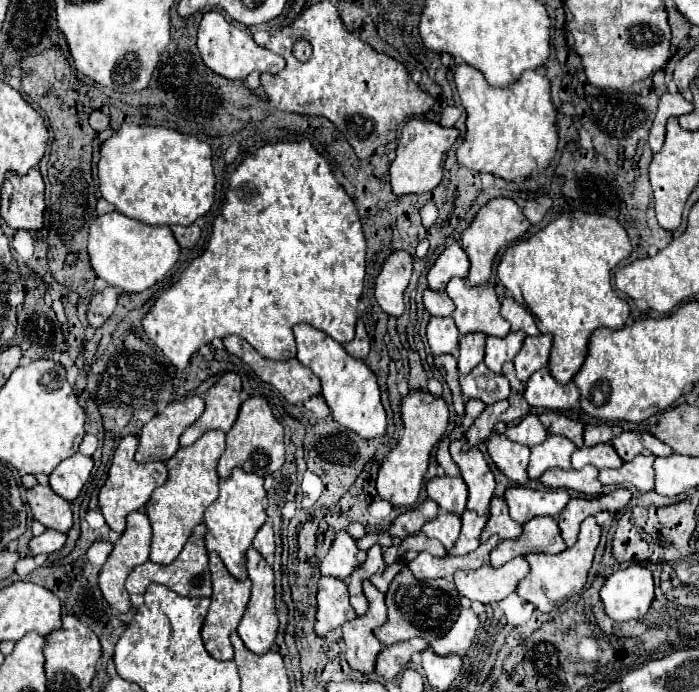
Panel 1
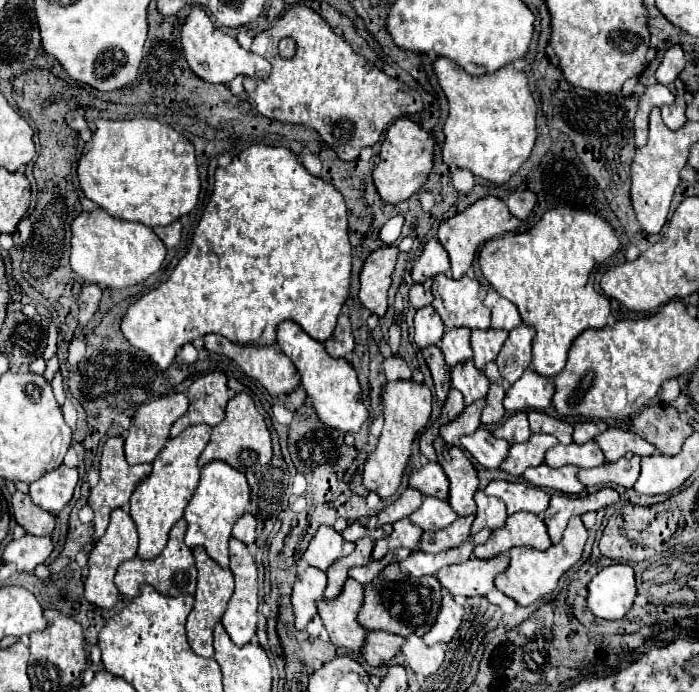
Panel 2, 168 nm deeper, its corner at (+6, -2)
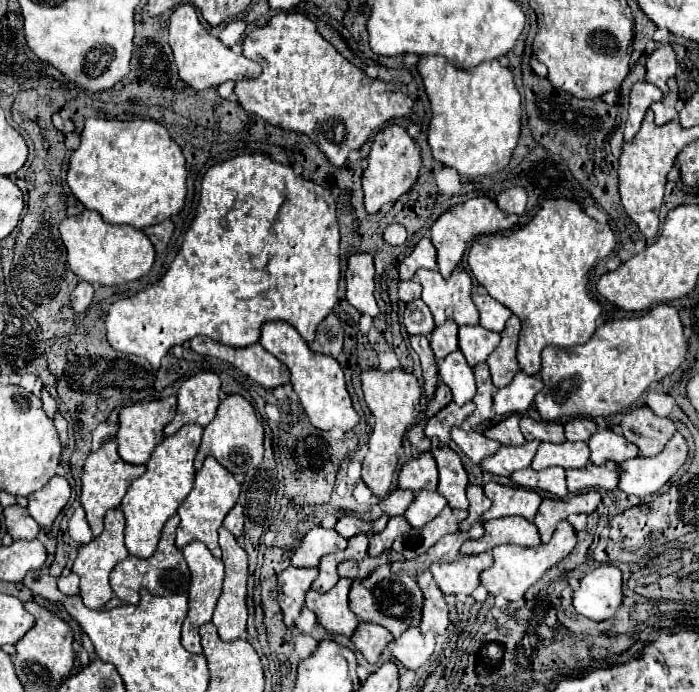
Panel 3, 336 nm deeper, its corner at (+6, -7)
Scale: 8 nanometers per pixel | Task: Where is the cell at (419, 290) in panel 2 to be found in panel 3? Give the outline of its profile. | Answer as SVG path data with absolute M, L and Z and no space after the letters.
M404 280L398 284L398 296L402 302L410 302L414 298L420 298L420 290L422 288L418 288L416 280Z

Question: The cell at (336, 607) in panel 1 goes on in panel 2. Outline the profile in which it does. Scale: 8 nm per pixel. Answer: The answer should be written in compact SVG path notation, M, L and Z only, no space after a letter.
M308 567L304 573L298 575L292 591L292 605L294 605L294 621L296 629L304 631L306 625L318 615L318 601L324 601L328 577L326 573Z

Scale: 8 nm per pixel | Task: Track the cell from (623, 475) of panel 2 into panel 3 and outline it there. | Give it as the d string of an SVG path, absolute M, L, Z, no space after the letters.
M606 462L602 466L588 464L578 470L566 470L566 486L568 492L580 492L590 488L604 488L604 490L616 490L618 486L618 466L616 462Z

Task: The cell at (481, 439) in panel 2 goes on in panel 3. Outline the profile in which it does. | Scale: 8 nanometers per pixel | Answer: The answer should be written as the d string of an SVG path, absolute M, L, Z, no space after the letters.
M454 426L450 430L450 436L474 464L480 464L480 460L484 460L486 456L492 456L500 446L498 442L486 438L484 434L472 428L464 428L464 426Z

